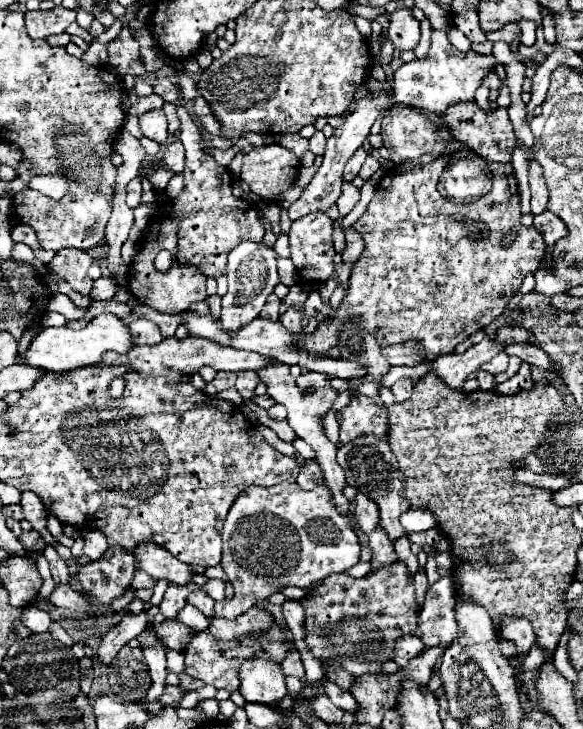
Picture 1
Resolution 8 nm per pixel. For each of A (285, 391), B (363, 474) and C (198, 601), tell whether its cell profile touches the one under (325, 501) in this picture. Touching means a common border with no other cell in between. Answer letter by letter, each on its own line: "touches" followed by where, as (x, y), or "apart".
A: touches (332, 499)
B: apart
C: touches (213, 608)

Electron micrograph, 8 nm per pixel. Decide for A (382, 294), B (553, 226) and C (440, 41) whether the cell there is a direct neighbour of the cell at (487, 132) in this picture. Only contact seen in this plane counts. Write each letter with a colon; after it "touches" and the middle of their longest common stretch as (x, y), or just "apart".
A: touches (500, 162)
B: apart
C: touches (456, 102)

